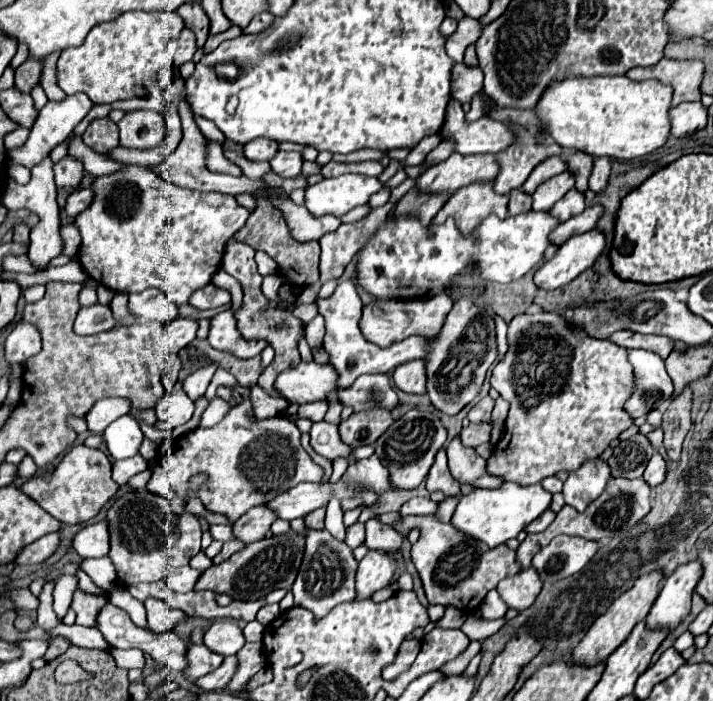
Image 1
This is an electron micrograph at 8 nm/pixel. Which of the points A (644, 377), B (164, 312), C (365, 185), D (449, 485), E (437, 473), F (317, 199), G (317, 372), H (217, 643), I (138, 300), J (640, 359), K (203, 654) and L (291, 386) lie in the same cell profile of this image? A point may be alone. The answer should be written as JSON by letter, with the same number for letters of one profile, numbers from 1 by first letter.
{"A":1,"B":2,"C":3,"D":4,"E":4,"F":3,"G":5,"H":6,"I":2,"J":1,"K":7,"L":5}

